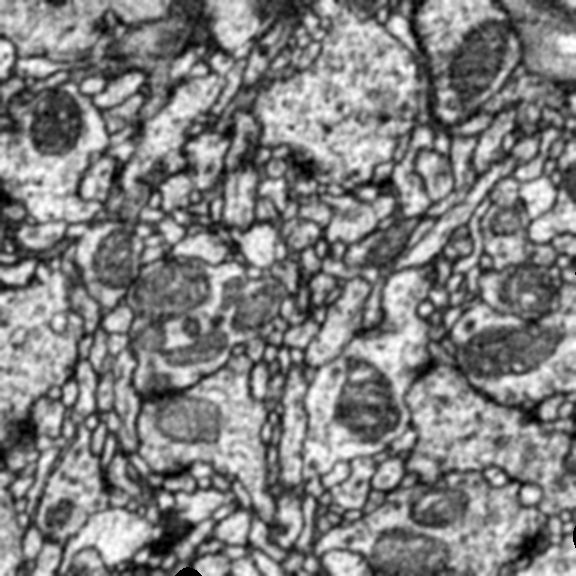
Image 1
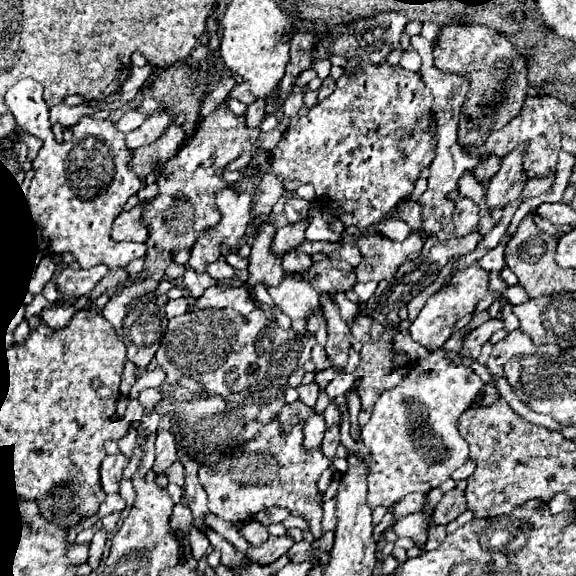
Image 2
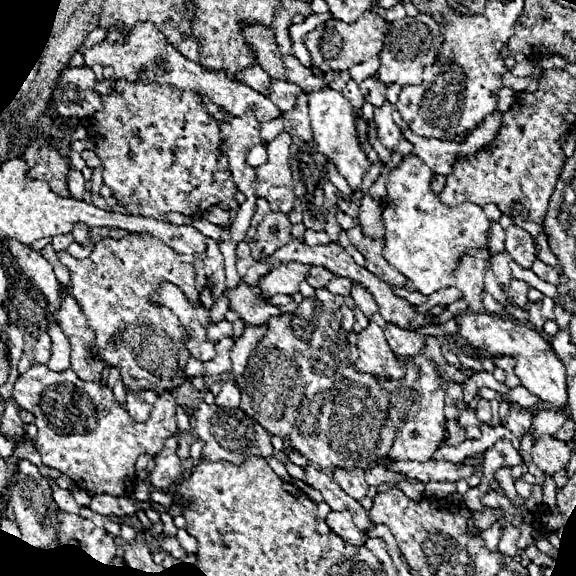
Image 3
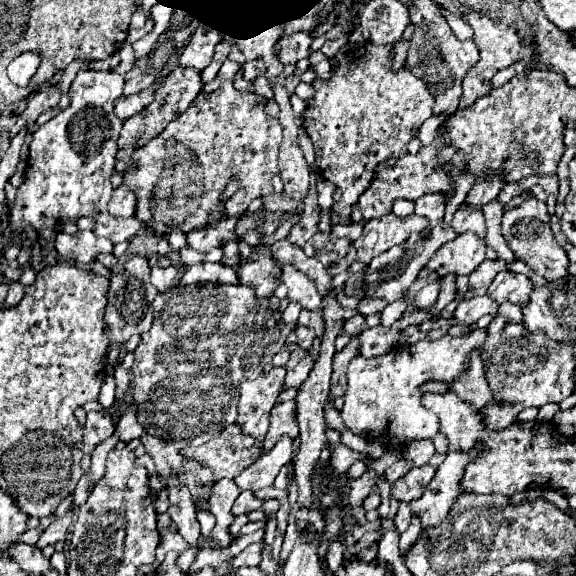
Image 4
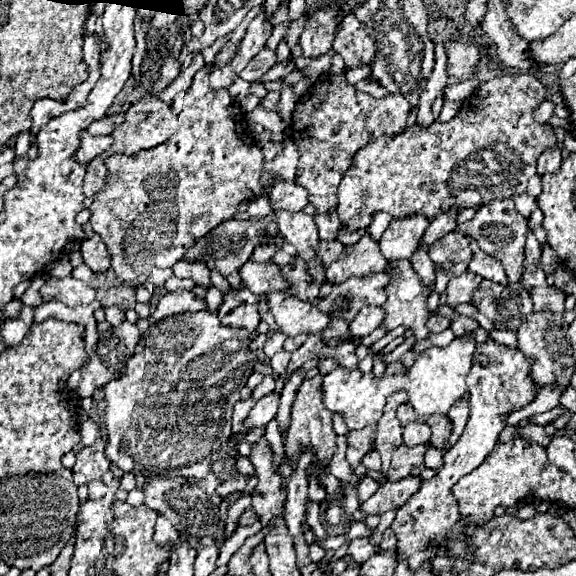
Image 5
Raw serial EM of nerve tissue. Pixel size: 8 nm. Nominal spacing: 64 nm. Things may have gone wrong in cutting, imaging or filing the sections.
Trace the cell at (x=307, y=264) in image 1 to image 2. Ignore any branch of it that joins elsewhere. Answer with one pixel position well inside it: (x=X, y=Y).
(x=348, y=311)

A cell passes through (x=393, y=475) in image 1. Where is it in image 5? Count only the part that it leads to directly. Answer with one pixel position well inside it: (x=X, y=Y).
(x=392, y=495)

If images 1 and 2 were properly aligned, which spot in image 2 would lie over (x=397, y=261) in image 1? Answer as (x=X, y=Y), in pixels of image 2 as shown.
(x=428, y=295)

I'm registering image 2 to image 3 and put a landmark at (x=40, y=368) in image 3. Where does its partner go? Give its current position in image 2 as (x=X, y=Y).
(x=115, y=123)

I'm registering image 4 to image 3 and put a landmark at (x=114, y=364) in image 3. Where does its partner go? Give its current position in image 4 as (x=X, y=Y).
(x=149, y=158)

